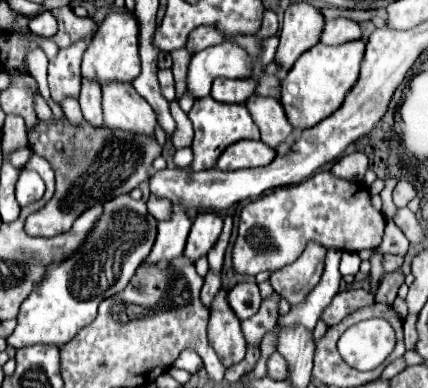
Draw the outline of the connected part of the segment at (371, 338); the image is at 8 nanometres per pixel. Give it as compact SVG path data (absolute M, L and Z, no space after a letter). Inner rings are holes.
M380 318L350 326L338 340L342 360L356 370L374 370L396 346L394 328Z

